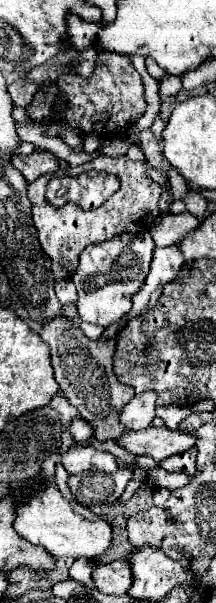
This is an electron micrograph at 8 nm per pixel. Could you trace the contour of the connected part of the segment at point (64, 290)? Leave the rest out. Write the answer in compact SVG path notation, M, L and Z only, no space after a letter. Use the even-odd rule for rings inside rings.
M72 280L56 282L56 296L58 296L60 304L64 304L64 306L78 302L78 294L76 294L76 288L74 288Z

